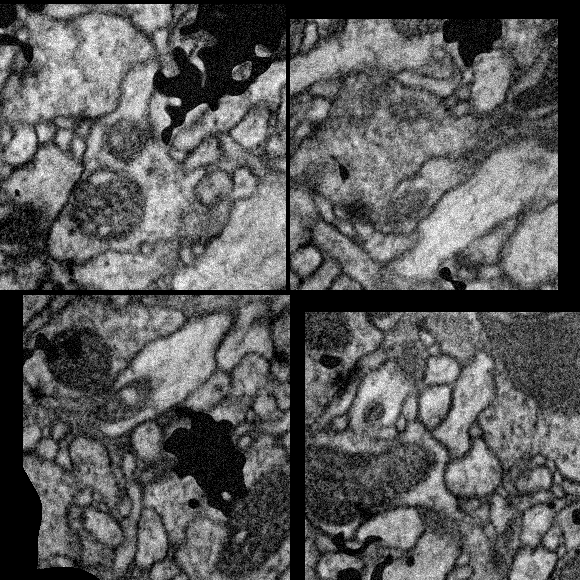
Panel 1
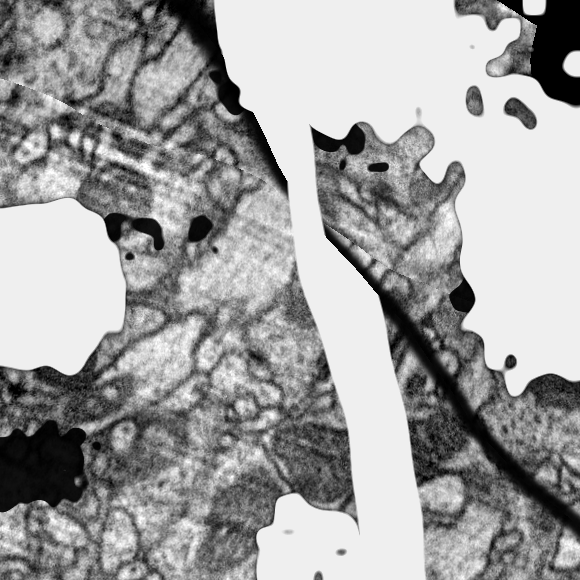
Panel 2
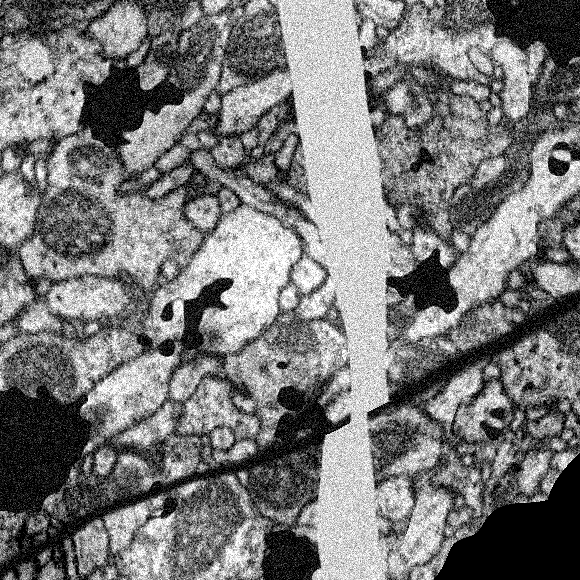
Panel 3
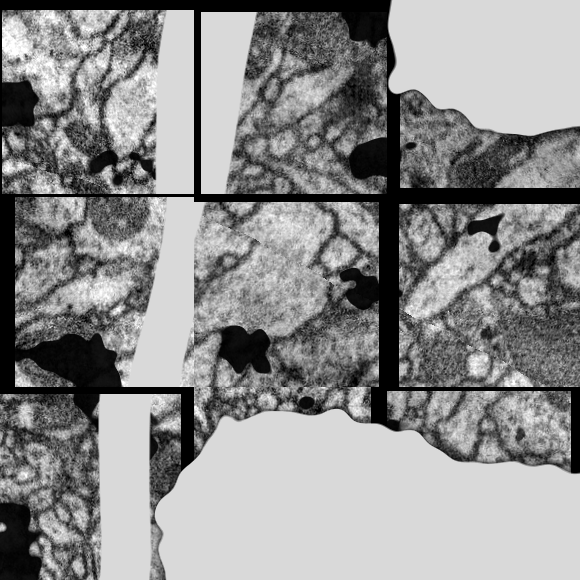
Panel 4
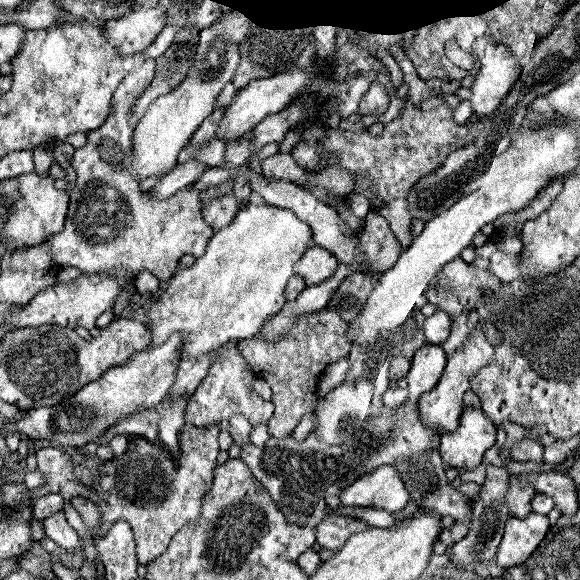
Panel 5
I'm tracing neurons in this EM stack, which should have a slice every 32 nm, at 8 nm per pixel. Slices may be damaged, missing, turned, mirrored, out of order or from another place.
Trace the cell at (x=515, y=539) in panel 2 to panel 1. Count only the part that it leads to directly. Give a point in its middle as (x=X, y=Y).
(x=458, y=576)

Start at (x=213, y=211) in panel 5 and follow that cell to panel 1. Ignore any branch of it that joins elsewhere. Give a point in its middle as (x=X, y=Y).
(x=216, y=184)

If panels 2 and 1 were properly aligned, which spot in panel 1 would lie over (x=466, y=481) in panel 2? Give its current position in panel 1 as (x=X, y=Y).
(x=420, y=514)

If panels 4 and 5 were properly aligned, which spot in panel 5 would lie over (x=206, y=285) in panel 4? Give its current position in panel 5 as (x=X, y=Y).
(x=167, y=285)

